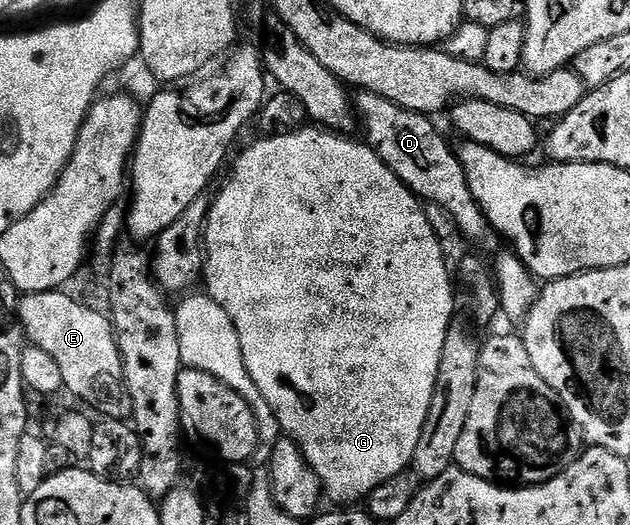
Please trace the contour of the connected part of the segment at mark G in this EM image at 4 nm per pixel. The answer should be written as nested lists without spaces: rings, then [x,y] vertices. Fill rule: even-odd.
[[[303,126],[293,130],[287,130],[281,134],[270,134],[266,140],[258,140],[251,148],[246,148],[242,152],[242,157],[234,164],[234,169],[230,172],[230,177],[226,180],[226,185],[218,192],[218,197],[213,197],[210,214],[206,218],[206,227],[204,229],[204,285],[205,291],[210,297],[215,300],[218,305],[224,310],[224,314],[228,314],[228,318],[232,318],[232,326],[236,326],[236,334],[240,338],[240,350],[244,354],[244,366],[248,366],[248,374],[252,378],[252,382],[256,382],[256,390],[260,390],[260,394],[268,402],[268,406],[276,414],[278,424],[281,426],[283,433],[289,439],[297,442],[299,450],[304,454],[304,458],[312,466],[312,470],[316,470],[316,474],[322,479],[322,491],[327,497],[330,496],[335,500],[335,505],[338,506],[354,506],[357,502],[365,501],[366,497],[372,494],[372,490],[376,490],[376,486],[384,486],[384,482],[388,482],[388,478],[396,478],[401,472],[407,471],[414,463],[414,455],[416,454],[416,446],[422,437],[424,430],[424,422],[428,418],[428,410],[432,406],[432,398],[436,390],[436,378],[440,370],[440,362],[442,361],[442,351],[444,350],[444,342],[448,330],[452,326],[450,320],[454,316],[454,284],[450,281],[450,272],[446,269],[446,260],[442,257],[443,241],[439,240],[433,232],[432,225],[429,224],[428,218],[425,216],[423,209],[423,201],[411,192],[408,186],[404,186],[404,182],[400,182],[400,178],[396,178],[393,170],[378,156],[377,152],[365,142],[350,140],[349,135],[339,134],[337,132],[328,132],[325,128],[317,126]]]

